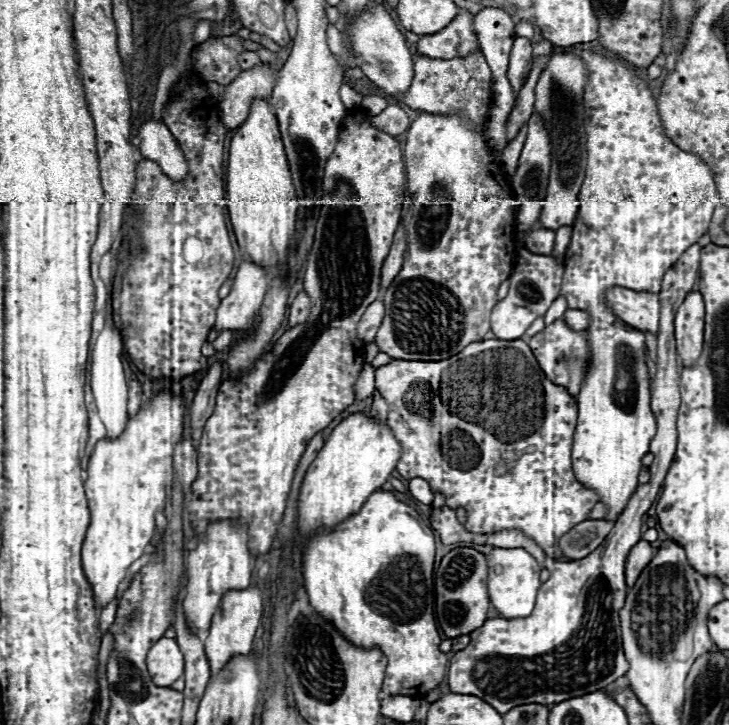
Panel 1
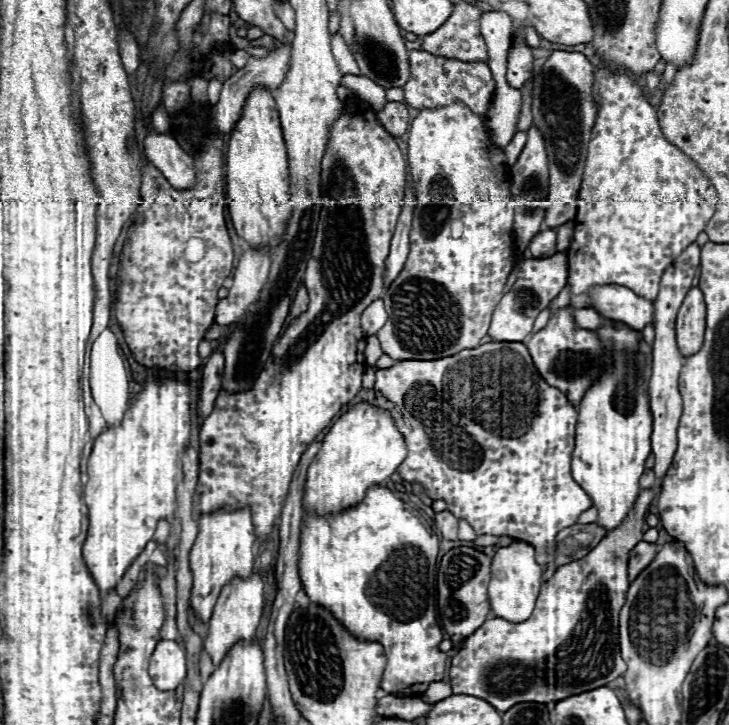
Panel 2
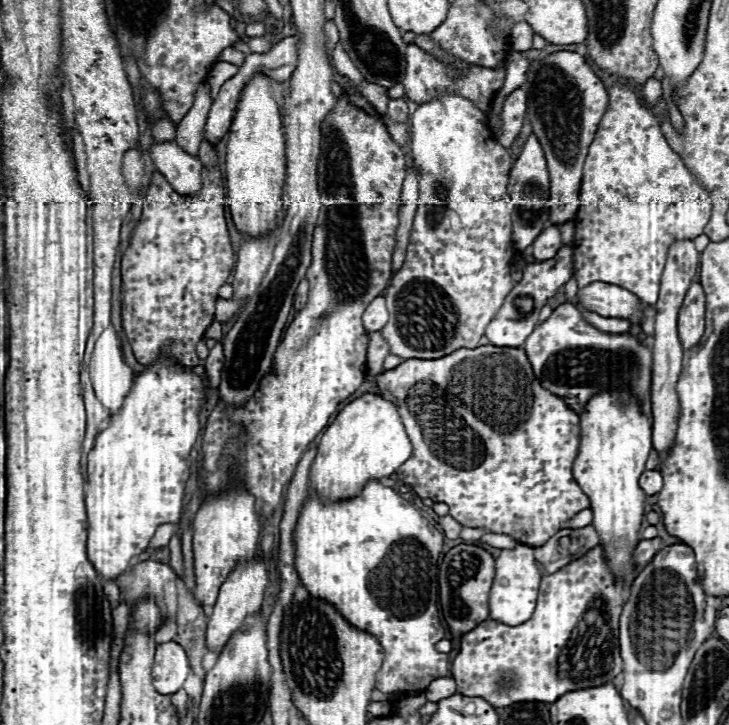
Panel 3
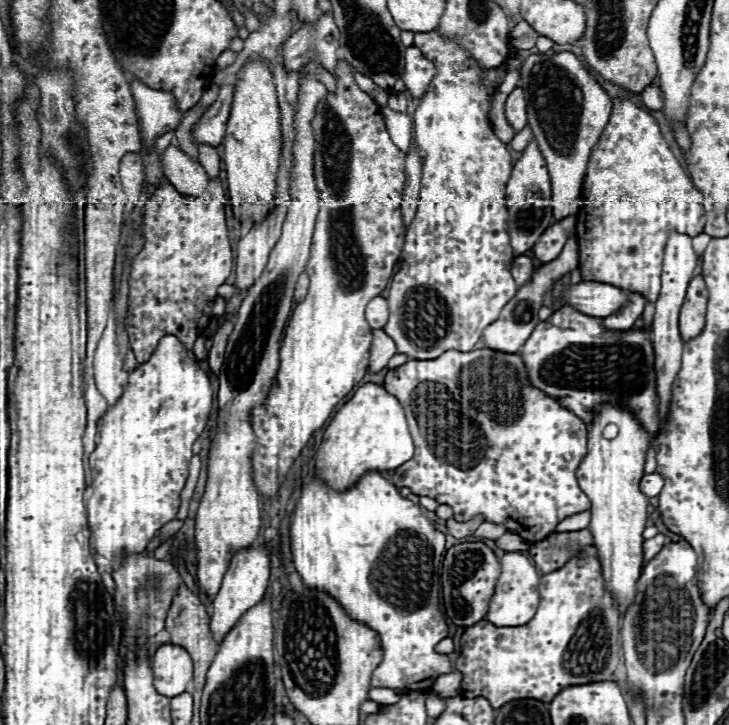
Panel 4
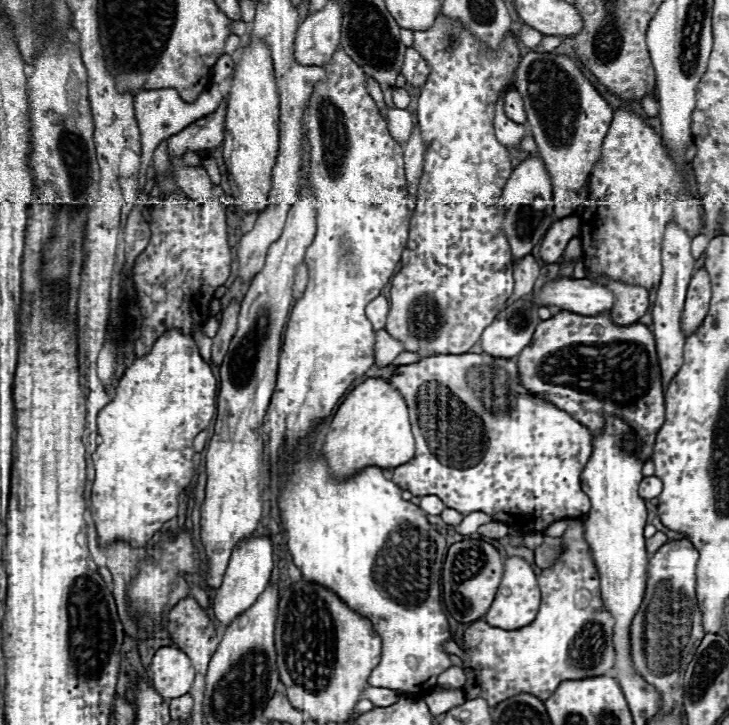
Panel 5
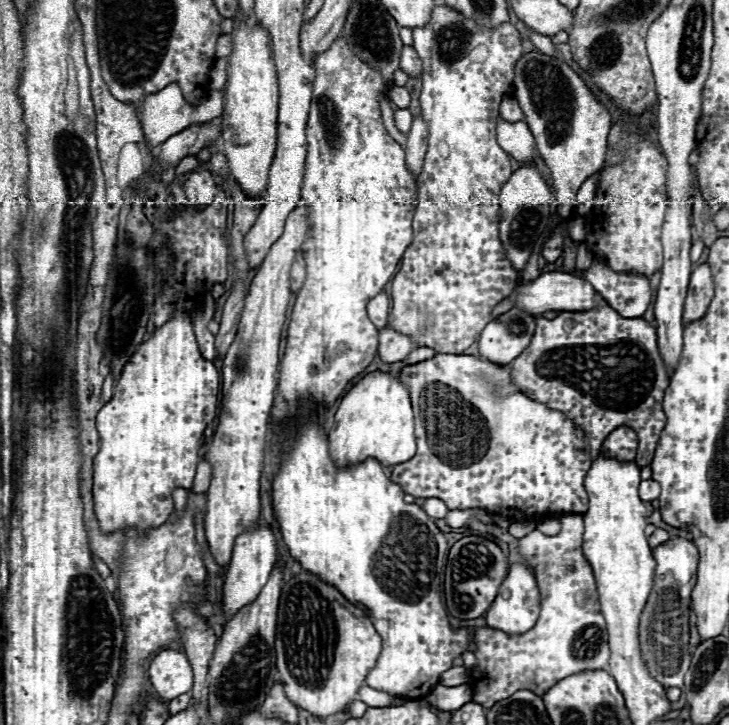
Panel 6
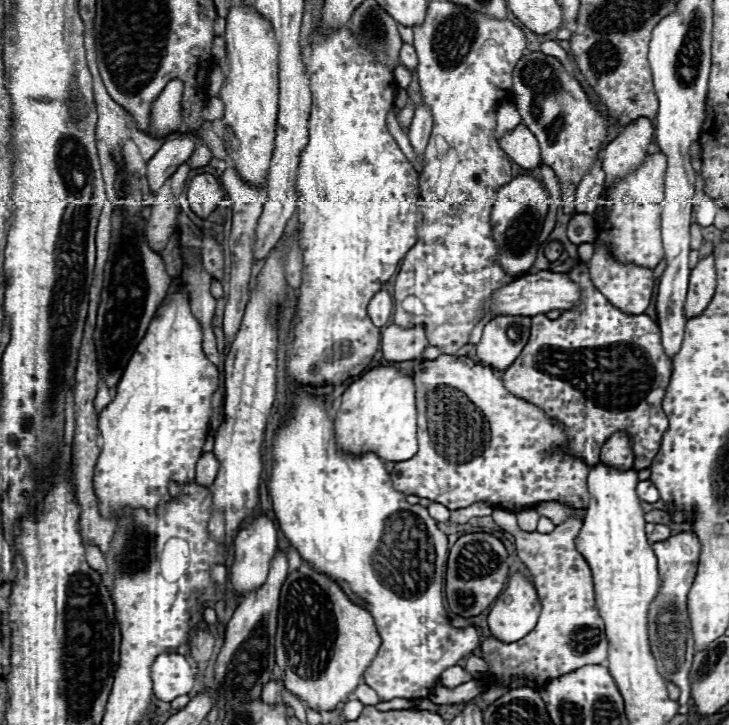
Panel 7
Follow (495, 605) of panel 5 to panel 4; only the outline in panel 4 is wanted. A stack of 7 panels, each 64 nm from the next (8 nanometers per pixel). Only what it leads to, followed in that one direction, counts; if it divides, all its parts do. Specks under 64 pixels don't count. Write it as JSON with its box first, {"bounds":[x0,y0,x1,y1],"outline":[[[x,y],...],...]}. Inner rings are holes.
{"bounds":[486,552,538,626],"outline":[[[506,552],[500,558],[502,564],[502,574],[496,584],[496,592],[490,600],[490,610],[486,614],[486,620],[492,622],[494,626],[524,626],[528,624],[538,608],[538,572],[536,566],[522,554],[522,552]]]}

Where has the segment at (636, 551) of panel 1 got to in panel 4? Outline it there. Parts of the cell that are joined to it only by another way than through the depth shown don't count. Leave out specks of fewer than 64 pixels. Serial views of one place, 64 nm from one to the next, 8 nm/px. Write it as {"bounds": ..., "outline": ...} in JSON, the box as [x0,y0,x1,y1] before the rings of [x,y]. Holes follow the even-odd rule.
{"bounds":[644,534,666,562],"outline":[[[656,534],[650,540],[644,540],[644,560],[648,562],[650,558],[654,558],[654,554],[658,554],[658,550],[664,546],[666,536],[664,534]]]}

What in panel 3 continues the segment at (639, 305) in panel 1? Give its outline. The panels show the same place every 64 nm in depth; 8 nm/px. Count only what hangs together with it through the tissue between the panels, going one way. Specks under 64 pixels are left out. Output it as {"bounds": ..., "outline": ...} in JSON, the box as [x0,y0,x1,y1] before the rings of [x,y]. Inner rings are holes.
{"bounds":[574,282,646,324],"outline":[[[592,282],[580,288],[574,302],[586,312],[596,312],[606,318],[630,318],[632,324],[642,322],[646,308],[636,294],[604,282]]]}

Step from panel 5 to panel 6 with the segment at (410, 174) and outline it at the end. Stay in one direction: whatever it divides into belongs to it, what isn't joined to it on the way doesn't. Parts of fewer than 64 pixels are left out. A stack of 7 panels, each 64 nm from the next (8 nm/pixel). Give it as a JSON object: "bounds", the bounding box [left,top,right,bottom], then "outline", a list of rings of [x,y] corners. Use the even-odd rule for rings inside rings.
{"bounds":[406,116,428,176],"outline":[[[418,116],[412,122],[412,130],[408,132],[408,144],[406,144],[406,164],[414,176],[418,176],[422,170],[422,162],[428,146],[426,138],[428,138],[428,124],[422,116]]]}

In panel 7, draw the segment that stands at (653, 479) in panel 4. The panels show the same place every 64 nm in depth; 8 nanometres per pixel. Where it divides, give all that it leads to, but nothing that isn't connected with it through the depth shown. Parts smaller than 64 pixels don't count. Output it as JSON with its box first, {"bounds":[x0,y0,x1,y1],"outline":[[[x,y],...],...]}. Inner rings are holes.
{"bounds":[638,480,660,504],"outline":[[[644,480],[644,482],[638,482],[638,496],[640,496],[640,500],[644,500],[644,502],[650,502],[650,504],[654,504],[654,502],[658,502],[660,500],[660,492],[656,490],[656,486],[650,482],[650,480]]]}

